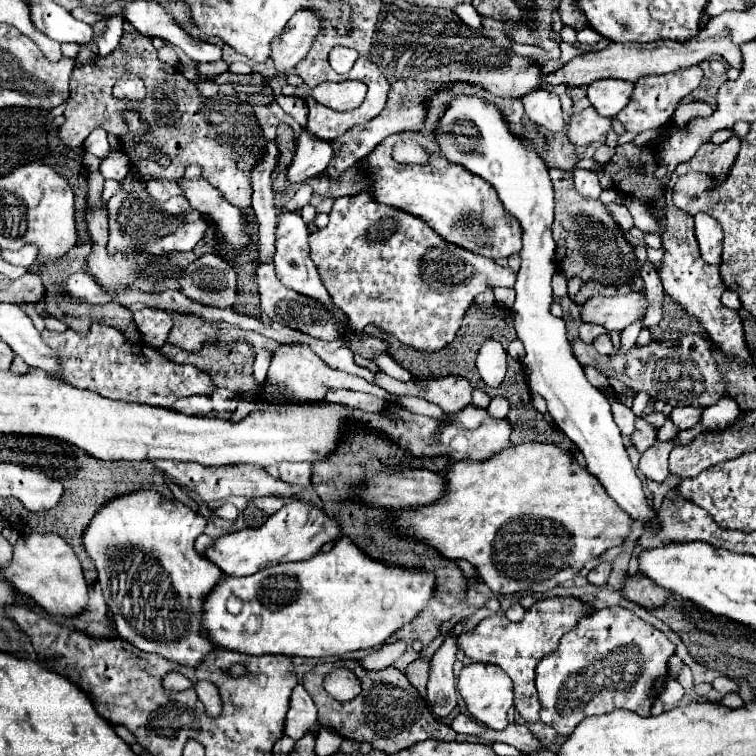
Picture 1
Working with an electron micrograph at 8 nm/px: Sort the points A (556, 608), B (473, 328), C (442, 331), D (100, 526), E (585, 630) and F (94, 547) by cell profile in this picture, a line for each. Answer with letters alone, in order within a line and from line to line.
A
B
C
D F
E

